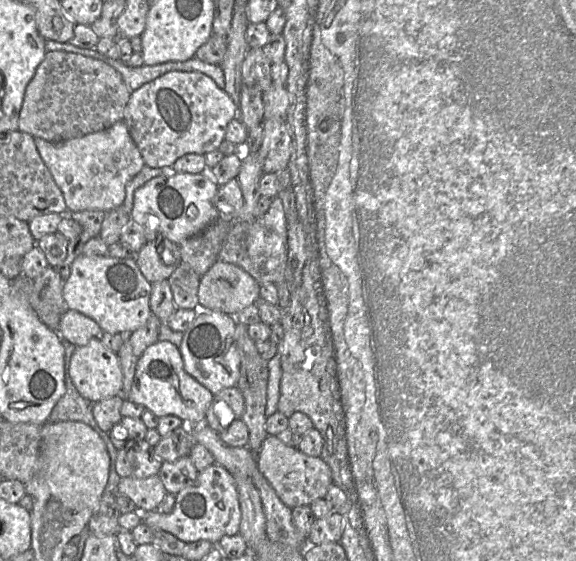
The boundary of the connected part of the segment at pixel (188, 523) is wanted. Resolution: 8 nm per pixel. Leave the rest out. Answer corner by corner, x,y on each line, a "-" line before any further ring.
214,463
198,473
196,482
176,495
175,505
169,514
157,511
140,511
141,522
151,529
171,533
185,543
208,540
217,545
223,536
239,533
241,508
235,477
223,466

